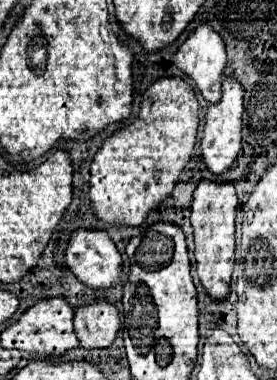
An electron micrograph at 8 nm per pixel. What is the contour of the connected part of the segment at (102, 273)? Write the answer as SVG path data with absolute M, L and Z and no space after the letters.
M76 230L72 234L72 240L68 242L68 248L66 248L66 262L68 262L68 268L72 270L72 274L84 286L90 286L94 290L112 288L122 274L122 256L116 250L114 242L110 240L108 232L104 232L104 230L92 230L92 232Z

